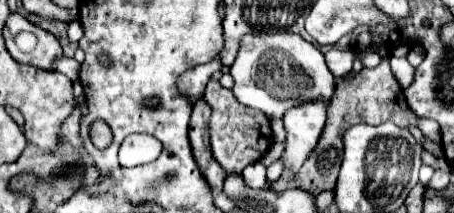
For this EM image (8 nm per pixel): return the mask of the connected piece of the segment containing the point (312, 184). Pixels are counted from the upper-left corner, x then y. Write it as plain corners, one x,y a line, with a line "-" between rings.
384,58
374,68
364,67
361,72
351,72
351,74
339,78
337,92
335,92
331,104
327,106
325,132
321,134
321,142
313,150
313,156
309,156
309,160
303,164
303,168
301,168
301,172
297,172
297,176
289,176
289,172
283,172
281,178
271,188
277,192
283,192
287,188
301,188
303,192
309,192
311,196
317,196
323,190
333,190
337,184
337,174
339,174
339,166
343,160
343,134
353,124
365,122
365,124
379,126
383,122
395,122
401,128
409,128
409,126
417,126
419,120
421,118
417,118
411,112
411,108
403,96
403,88
399,86
397,78
393,76
388,58

